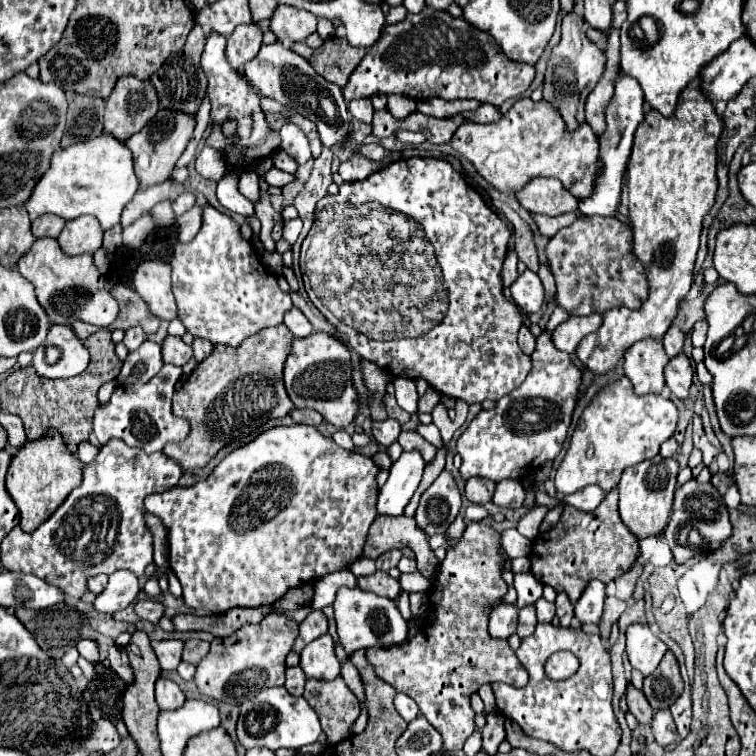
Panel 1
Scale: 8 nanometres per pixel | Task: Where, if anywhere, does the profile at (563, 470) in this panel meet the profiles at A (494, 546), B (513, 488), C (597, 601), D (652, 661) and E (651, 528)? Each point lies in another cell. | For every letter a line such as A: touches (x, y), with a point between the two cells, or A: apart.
A: apart
B: apart
C: apart
D: apart
E: touches (634, 465)

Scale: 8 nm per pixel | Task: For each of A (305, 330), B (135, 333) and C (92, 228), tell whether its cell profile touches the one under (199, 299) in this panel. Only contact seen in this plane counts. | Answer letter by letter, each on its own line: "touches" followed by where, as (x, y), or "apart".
A: touches (285, 314)
B: apart
C: apart

